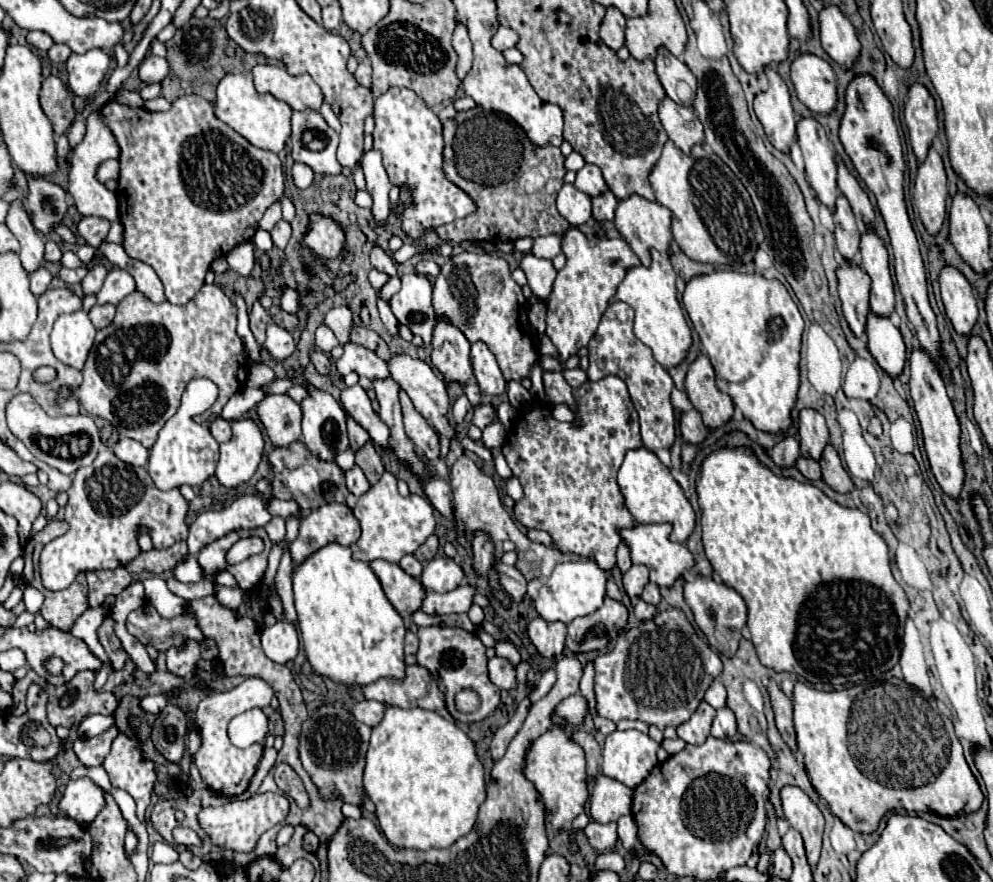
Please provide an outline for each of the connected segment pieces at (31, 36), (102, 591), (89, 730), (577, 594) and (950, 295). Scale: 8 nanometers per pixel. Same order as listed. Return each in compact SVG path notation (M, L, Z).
M29 31L27 33L27 43L35 49L41 49L41 51L47 51L51 45L53 45L53 39L43 33L43 31Z
M117 567L111 571L87 571L87 583L89 607L99 607L107 595L119 595L131 583L131 575L125 567Z
M87 715L79 725L79 733L83 737L95 737L113 725L115 725L115 715Z
M567 561L567 563L559 563L551 577L545 581L545 585L539 591L539 597L535 601L537 613L545 619L545 621L563 621L569 623L575 617L583 617L593 613L595 609L599 609L603 605L605 599L605 573L603 569L593 561Z
M943 267L939 275L941 297L953 329L959 335L971 335L971 329L977 323L977 301L973 297L969 281L953 267Z

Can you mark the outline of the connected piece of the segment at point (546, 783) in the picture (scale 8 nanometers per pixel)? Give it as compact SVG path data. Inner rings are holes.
M555 725L551 731L543 733L537 741L533 741L533 747L525 759L525 777L537 787L541 793L545 809L555 809L547 813L547 823L553 827L553 831L561 831L561 825L571 823L579 813L583 813L587 803L587 773L585 773L585 755L583 749L559 727Z

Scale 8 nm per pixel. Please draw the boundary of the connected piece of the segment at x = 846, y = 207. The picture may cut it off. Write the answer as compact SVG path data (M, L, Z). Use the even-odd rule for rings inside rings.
M843 195L837 199L837 209L833 213L835 219L835 241L837 251L845 261L855 261L855 255L859 251L859 227L855 221L855 215L851 211L851 205Z

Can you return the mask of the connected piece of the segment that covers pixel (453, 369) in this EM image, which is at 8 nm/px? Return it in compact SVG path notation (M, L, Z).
M437 319L433 331L431 361L445 379L465 385L473 377L469 349L471 343L453 323L447 323L447 319Z

